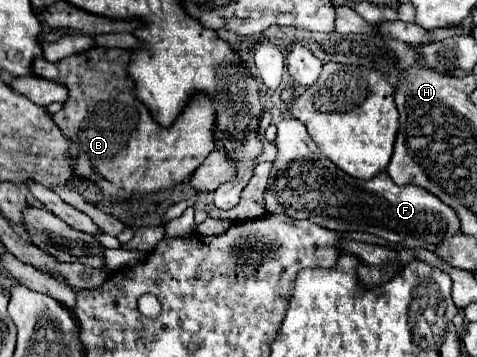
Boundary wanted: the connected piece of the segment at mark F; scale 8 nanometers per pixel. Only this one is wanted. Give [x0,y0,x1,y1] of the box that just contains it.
[266,118,460,246]

